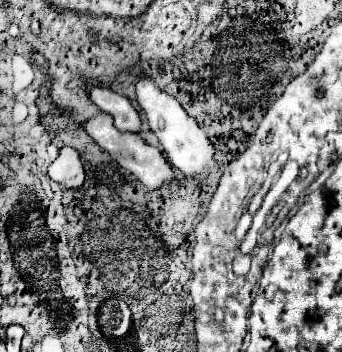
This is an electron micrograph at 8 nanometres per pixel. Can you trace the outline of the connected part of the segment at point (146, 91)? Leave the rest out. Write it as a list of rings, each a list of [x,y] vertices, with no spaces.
[[[145,77],[137,83],[137,103],[145,111],[151,131],[157,135],[169,163],[177,171],[181,171],[185,177],[199,177],[201,173],[205,173],[215,165],[215,147],[211,139],[197,125],[197,121],[185,113],[185,109],[179,105],[175,97],[161,91],[151,79]]]

